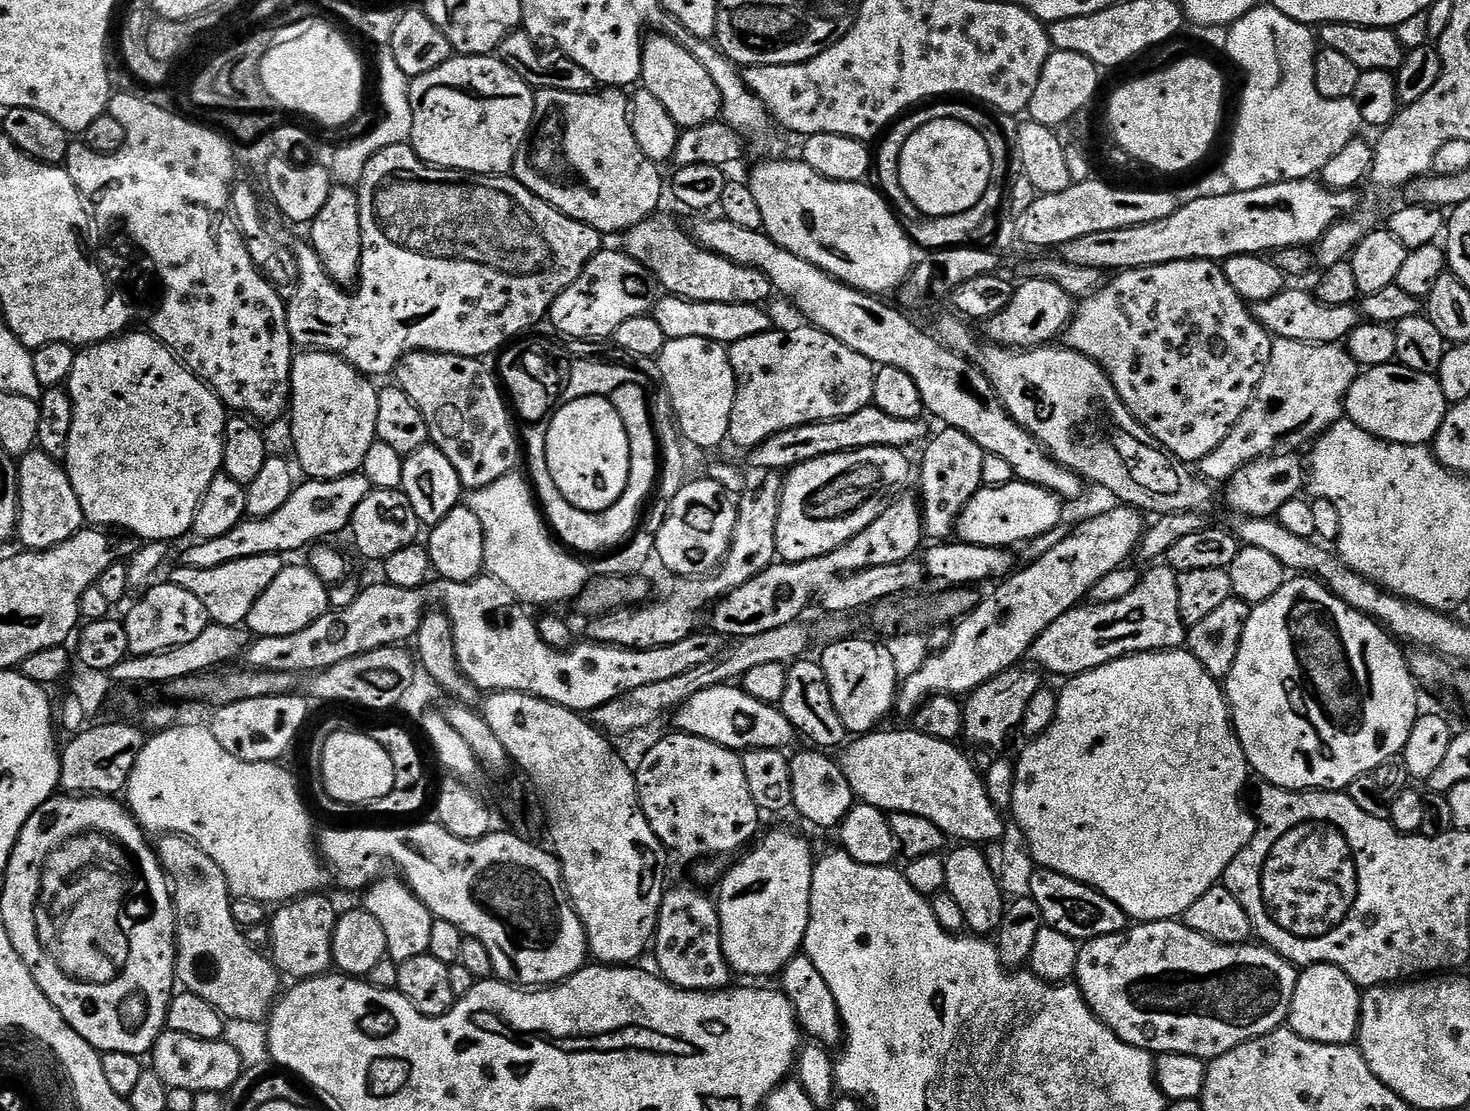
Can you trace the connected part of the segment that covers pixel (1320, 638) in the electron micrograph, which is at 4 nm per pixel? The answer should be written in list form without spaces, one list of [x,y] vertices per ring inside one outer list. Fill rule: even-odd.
[[[1285,579],[1282,590],[1278,590],[1274,598],[1266,598],[1266,602],[1255,605],[1249,611],[1246,630],[1242,630],[1242,642],[1238,646],[1238,658],[1234,658],[1234,666],[1226,681],[1226,699],[1232,718],[1232,730],[1236,733],[1245,758],[1248,759],[1249,769],[1255,775],[1257,772],[1262,778],[1261,781],[1270,783],[1276,788],[1287,788],[1294,792],[1309,790],[1339,792],[1347,789],[1348,785],[1353,784],[1359,776],[1367,776],[1382,767],[1388,760],[1399,757],[1404,751],[1406,742],[1410,738],[1410,730],[1421,711],[1420,700],[1416,697],[1418,685],[1408,669],[1405,653],[1400,653],[1399,647],[1401,648],[1401,645],[1371,616],[1364,616],[1346,602],[1339,600],[1319,580]]]

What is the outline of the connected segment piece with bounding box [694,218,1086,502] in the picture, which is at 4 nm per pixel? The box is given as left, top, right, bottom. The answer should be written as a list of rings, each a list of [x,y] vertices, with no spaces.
[[[712,218],[701,219],[704,221],[694,231],[694,239],[700,247],[766,274],[773,289],[792,300],[793,306],[808,319],[805,321],[811,327],[820,328],[838,338],[838,342],[850,346],[850,350],[862,354],[862,358],[870,358],[872,364],[881,368],[903,370],[910,374],[914,386],[918,386],[918,394],[922,394],[925,413],[929,417],[937,416],[941,425],[962,430],[962,434],[974,438],[985,454],[1010,462],[1015,479],[1023,480],[1025,484],[1037,484],[1064,502],[1079,498],[1080,491],[1086,487],[1085,481],[1078,473],[1071,472],[1049,456],[1048,451],[1025,428],[1014,422],[1004,409],[1003,402],[997,398],[992,384],[971,360],[953,352],[933,333],[932,337],[930,333],[923,332],[910,317],[883,304],[883,299],[849,288],[821,268],[815,268],[785,248],[779,248],[767,232],[742,230],[742,226],[734,226],[734,222],[723,218],[708,219]]]

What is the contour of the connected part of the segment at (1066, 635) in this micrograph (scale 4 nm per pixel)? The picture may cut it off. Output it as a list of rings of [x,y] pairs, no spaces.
[[[1160,566],[1149,567],[1152,569],[1141,575],[1138,586],[1126,598],[1109,604],[1088,602],[1050,622],[1032,644],[1031,663],[1045,673],[1071,678],[1136,652],[1183,649],[1186,626],[1178,614],[1178,573],[1167,566],[1156,567]]]

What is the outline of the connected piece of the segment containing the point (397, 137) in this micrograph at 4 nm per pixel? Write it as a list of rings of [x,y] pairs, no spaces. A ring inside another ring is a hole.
[[[390,50],[380,56],[380,104],[384,107],[384,117],[369,130],[365,136],[344,144],[332,156],[330,171],[333,181],[341,188],[356,188],[360,183],[362,174],[366,174],[366,162],[378,154],[378,150],[386,150],[386,146],[403,144],[411,137],[414,126],[414,110],[412,100],[408,97],[410,77],[402,74],[398,62],[394,62],[394,54]]]

